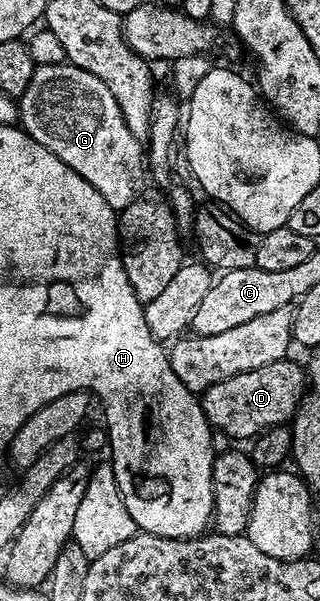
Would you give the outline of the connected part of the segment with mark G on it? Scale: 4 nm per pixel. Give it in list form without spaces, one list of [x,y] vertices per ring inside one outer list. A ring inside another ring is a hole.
[[[66,62],[35,66],[32,81],[28,88],[24,88],[16,105],[20,125],[32,136],[32,140],[44,144],[48,152],[60,156],[60,160],[64,160],[64,164],[68,164],[72,172],[80,172],[80,176],[84,176],[84,180],[88,180],[88,184],[92,184],[92,188],[96,188],[96,192],[100,192],[100,196],[108,200],[115,212],[121,212],[143,193],[145,186],[142,185],[146,182],[147,170],[144,165],[143,143],[136,136],[132,136],[132,132],[128,132],[128,124],[124,124],[124,112],[120,112],[120,104],[116,104],[116,96],[108,92],[104,80],[96,80],[92,72],[84,72],[79,66]]]

